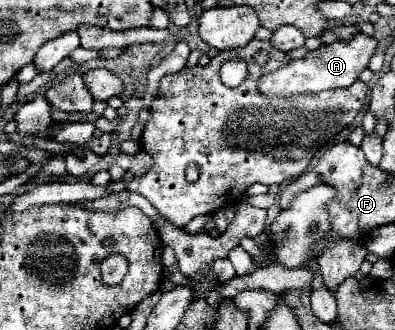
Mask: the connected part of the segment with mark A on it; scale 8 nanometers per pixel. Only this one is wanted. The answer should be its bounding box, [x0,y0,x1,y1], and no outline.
[258,33,378,97]

